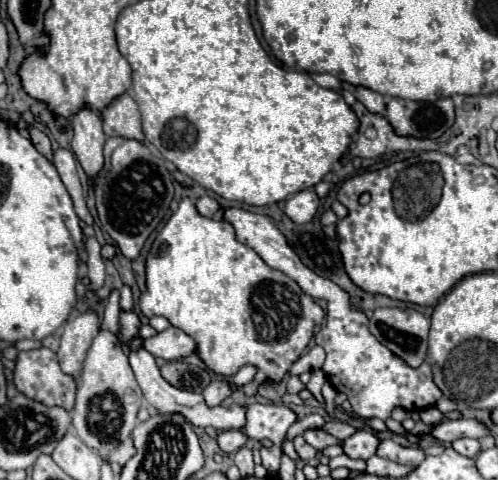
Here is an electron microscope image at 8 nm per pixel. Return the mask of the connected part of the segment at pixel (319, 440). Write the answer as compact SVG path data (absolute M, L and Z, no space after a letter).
M306 430L302 436L304 436L304 440L306 440L312 448L316 448L316 450L324 450L326 446L340 446L338 438L326 434L326 432L322 432L322 430Z

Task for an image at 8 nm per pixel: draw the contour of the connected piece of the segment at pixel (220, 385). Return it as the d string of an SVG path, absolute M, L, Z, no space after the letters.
M212 382L212 384L208 384L208 386L204 388L202 396L204 396L206 406L220 406L222 400L224 400L226 396L230 396L230 392L232 392L232 388L230 388L228 382Z

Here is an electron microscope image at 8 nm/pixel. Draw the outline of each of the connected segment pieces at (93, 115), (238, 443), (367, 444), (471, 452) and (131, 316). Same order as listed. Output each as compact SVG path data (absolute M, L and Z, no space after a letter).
M80 110L76 116L72 116L72 150L82 164L86 176L94 182L98 176L98 170L104 166L104 144L106 134L102 130L102 120L98 112L92 110Z
M226 430L226 432L220 432L218 434L218 448L226 454L232 454L236 450L240 450L244 444L246 444L246 434L242 430Z
M356 430L350 438L346 438L346 442L342 442L342 448L344 448L344 454L348 454L350 458L368 460L370 456L374 456L378 442L380 440L374 434L364 432L364 430Z
M458 438L452 442L452 448L462 454L462 456L468 456L468 458L474 458L478 452L480 452L480 444L478 440L472 440L472 438Z
M120 312L120 326L122 326L122 336L128 342L132 336L136 336L140 320L134 312Z

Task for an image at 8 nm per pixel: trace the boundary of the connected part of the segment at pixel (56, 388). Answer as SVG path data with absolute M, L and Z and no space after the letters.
M44 346L28 352L18 352L16 366L14 366L14 386L20 394L26 394L26 398L38 398L38 402L46 402L46 406L62 406L64 410L74 408L74 400L78 392L76 378L62 374L56 352Z

